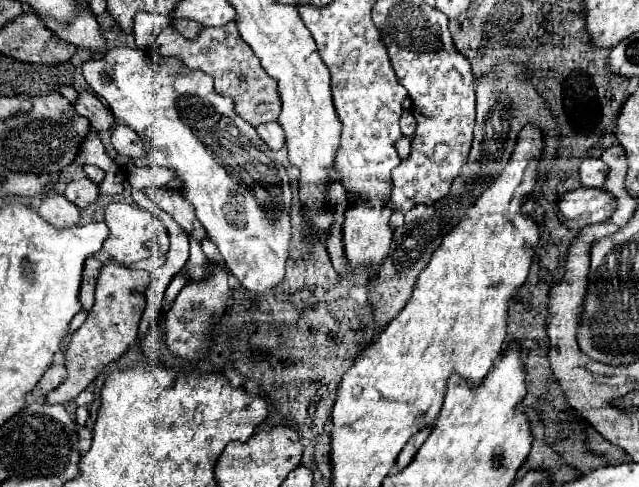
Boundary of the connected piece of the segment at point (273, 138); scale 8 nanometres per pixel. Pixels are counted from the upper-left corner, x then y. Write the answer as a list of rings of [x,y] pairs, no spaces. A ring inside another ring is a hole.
[[[275,121],[259,125],[259,127],[257,127],[257,133],[259,133],[259,137],[267,143],[267,147],[269,147],[271,151],[283,149],[283,129],[281,129]]]

